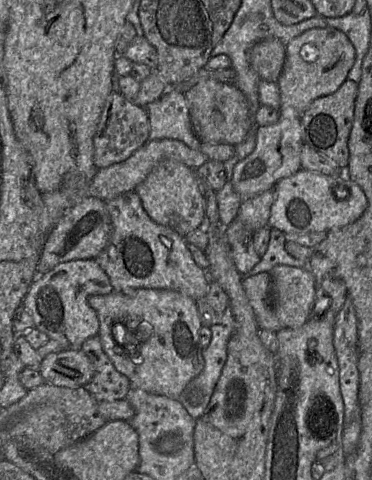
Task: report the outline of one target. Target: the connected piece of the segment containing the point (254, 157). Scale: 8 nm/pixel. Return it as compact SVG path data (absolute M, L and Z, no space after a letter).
M292 107L279 110L278 122L257 127L254 151L234 166L231 182L243 200L274 189L281 179L295 174L302 168L301 151L305 141L301 114Z

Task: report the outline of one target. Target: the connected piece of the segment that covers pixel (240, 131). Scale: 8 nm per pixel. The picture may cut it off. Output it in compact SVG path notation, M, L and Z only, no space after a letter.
M215 79L198 82L185 92L191 123L196 135L204 142L236 146L254 125L246 96L234 84Z

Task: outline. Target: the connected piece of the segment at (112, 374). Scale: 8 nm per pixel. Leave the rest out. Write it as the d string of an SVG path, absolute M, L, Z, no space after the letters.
M99 336L88 338L81 350L92 363L94 375L85 389L98 401L123 400L128 394L131 383L129 379L116 370L104 352Z

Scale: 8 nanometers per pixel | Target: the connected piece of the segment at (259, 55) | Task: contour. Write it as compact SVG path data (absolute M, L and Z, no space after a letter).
M269 38L256 43L248 53L253 70L261 80L278 82L286 57L286 45L280 40Z

